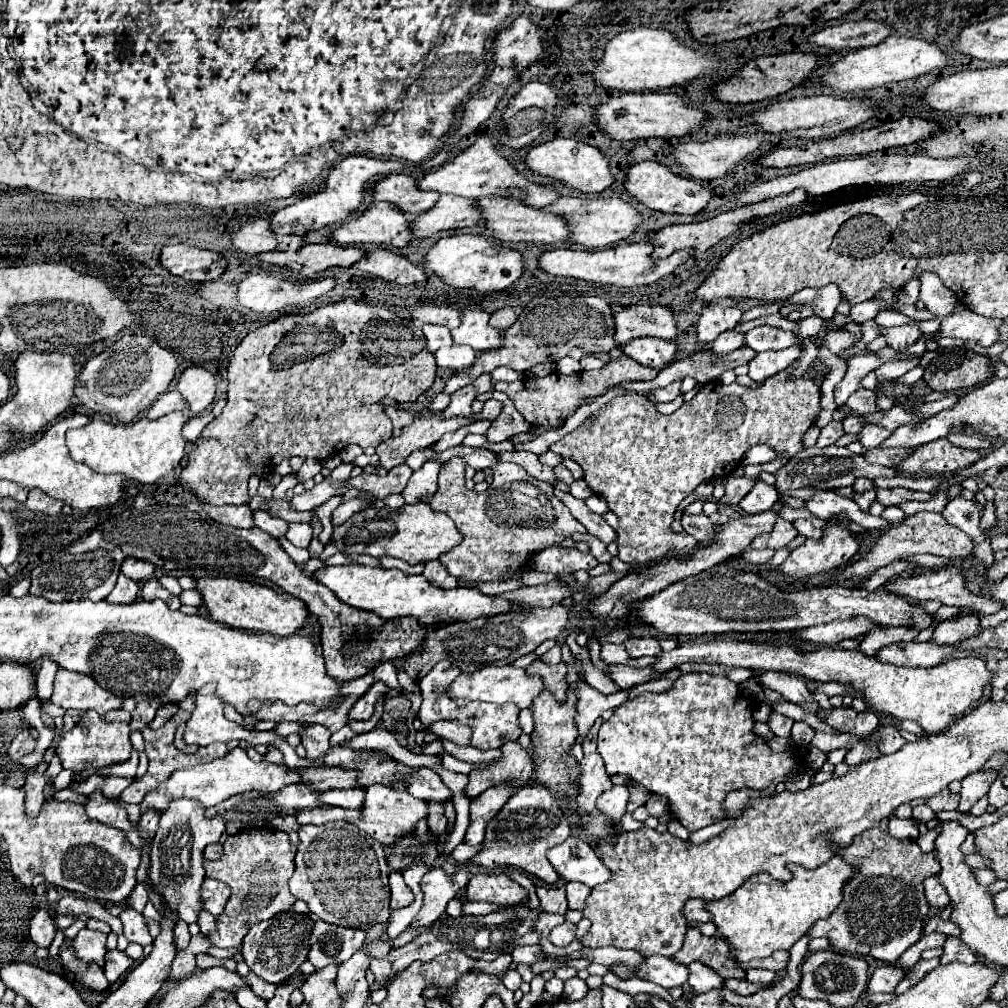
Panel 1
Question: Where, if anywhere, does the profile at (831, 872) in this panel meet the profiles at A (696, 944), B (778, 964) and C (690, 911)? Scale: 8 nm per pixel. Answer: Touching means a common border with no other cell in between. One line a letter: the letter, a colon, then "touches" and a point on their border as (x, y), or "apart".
A: touches (729, 946)
B: touches (773, 952)
C: touches (709, 911)

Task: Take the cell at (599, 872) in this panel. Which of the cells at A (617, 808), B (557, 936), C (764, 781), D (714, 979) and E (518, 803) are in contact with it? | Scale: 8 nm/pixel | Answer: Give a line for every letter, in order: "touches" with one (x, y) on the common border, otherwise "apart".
A: apart
B: apart
C: apart
D: apart
E: touches (548, 858)

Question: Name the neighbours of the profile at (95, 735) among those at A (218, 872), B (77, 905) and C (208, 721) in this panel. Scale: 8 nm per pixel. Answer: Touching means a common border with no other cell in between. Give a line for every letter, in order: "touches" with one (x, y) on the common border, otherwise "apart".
A: apart
B: apart
C: apart

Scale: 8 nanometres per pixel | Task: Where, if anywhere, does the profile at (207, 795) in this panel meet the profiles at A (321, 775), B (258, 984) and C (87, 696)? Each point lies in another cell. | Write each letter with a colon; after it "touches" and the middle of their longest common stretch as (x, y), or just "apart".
A: touches (300, 774)
B: apart
C: apart

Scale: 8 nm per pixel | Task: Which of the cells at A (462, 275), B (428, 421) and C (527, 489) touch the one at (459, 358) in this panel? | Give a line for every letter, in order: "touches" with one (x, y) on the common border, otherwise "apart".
A: apart
B: apart
C: apart

